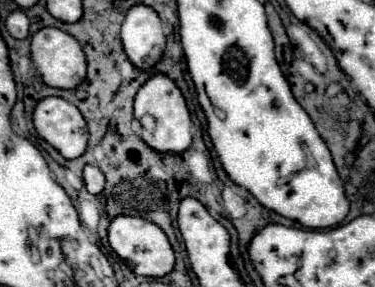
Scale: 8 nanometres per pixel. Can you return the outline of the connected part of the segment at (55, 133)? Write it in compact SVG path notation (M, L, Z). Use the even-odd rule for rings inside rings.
M45 97L33 111L33 123L37 133L65 159L77 159L85 153L89 131L81 111L73 103L61 97Z

